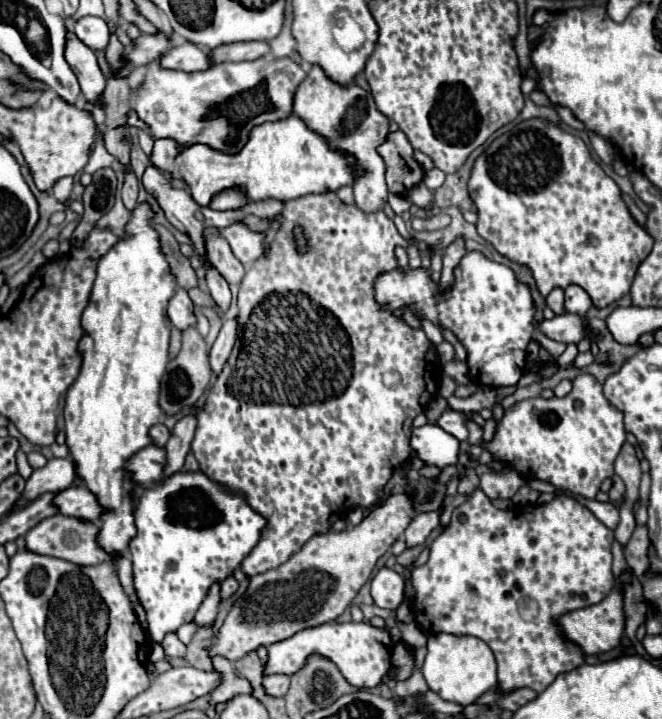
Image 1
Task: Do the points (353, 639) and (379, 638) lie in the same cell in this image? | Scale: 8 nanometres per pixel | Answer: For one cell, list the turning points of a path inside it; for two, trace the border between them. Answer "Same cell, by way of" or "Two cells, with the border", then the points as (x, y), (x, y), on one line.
Same cell, by way of (378, 636)

